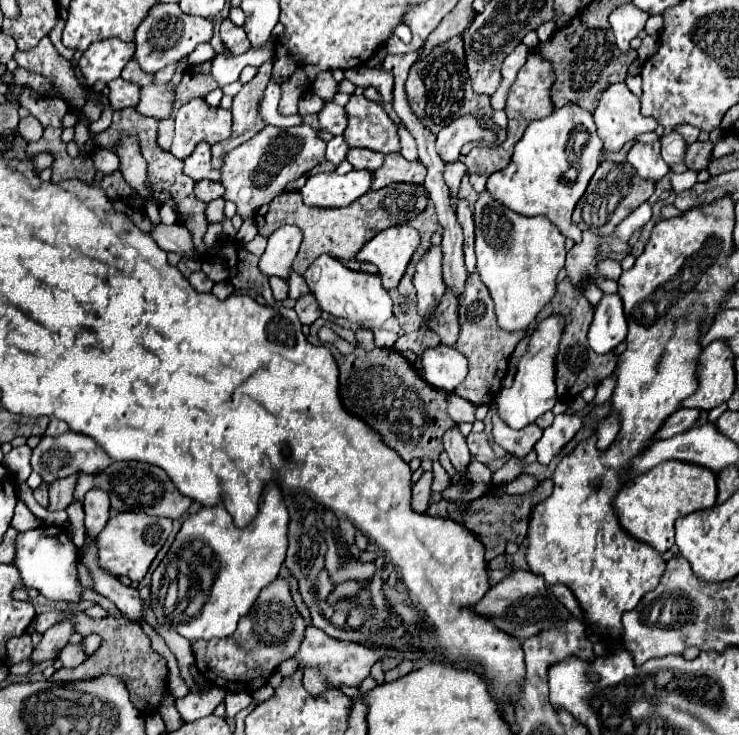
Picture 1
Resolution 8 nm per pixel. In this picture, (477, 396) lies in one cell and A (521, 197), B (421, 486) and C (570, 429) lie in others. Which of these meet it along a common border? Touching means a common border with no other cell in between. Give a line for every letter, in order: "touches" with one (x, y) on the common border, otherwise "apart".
A: apart
B: apart
C: apart

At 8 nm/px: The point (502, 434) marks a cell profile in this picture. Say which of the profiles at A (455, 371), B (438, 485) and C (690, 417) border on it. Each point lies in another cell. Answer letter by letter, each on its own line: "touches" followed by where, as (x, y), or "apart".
A: apart
B: apart
C: apart

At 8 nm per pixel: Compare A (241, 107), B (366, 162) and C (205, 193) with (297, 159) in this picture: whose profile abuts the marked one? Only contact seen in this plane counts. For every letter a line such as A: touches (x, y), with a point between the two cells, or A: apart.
A: touches (239, 145)
B: apart
C: touches (223, 187)

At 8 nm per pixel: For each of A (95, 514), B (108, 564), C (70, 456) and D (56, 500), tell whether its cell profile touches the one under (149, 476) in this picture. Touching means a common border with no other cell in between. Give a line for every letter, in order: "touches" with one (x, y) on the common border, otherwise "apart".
A: touches (103, 491)
B: touches (147, 513)
C: touches (98, 471)
D: touches (75, 486)

